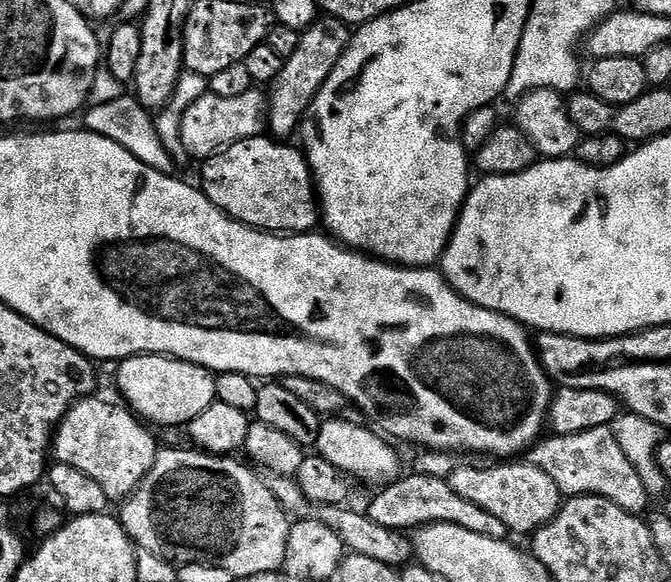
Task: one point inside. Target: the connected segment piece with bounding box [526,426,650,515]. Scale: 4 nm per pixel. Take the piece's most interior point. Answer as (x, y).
(592, 463)

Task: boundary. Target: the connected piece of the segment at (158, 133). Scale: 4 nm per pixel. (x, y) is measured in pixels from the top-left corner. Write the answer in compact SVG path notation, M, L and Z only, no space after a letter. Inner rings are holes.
M107 70L97 72L94 86L88 95L88 104L91 107L83 113L83 116L85 115L83 127L94 134L102 134L102 138L110 138L110 142L118 142L118 146L122 146L122 150L130 150L130 154L134 154L138 162L159 172L172 174L177 171L176 164L189 163L190 157L182 142L180 116L172 113L172 110L164 110L157 115L160 117L155 124L152 121L153 113L144 108L135 95L120 96L124 91L125 85L120 84L114 78L114 74Z

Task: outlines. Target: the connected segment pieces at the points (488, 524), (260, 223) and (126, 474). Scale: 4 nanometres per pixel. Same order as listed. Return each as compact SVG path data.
M404 474L399 478L383 485L380 492L366 507L366 515L378 526L386 526L397 530L415 530L425 524L453 524L462 526L474 534L482 534L486 538L508 540L508 527L494 514L482 510L482 506L474 506L474 502L466 502L462 494L454 494L447 479L442 477L426 477L415 474Z
M261 134L251 136L245 140L239 140L224 148L221 152L215 152L214 155L207 157L203 161L204 169L200 172L199 183L202 185L202 191L206 198L210 198L210 202L214 202L214 206L218 206L218 210L222 210L229 216L231 220L237 220L248 225L249 228L259 228L261 232L271 232L273 234L308 234L313 231L315 224L319 225L322 220L320 211L320 201L316 194L316 181L312 179L312 168L308 165L308 158L304 155L299 147L291 148L291 143L281 142L271 135Z
M85 398L69 408L55 430L54 439L50 445L57 464L74 466L82 470L82 474L90 474L102 490L106 490L106 498L110 502L123 502L128 495L140 484L142 478L154 464L154 458L158 451L158 443L152 437L153 429L147 423L141 421L131 408L123 403L111 404L108 400L96 400L97 398Z

